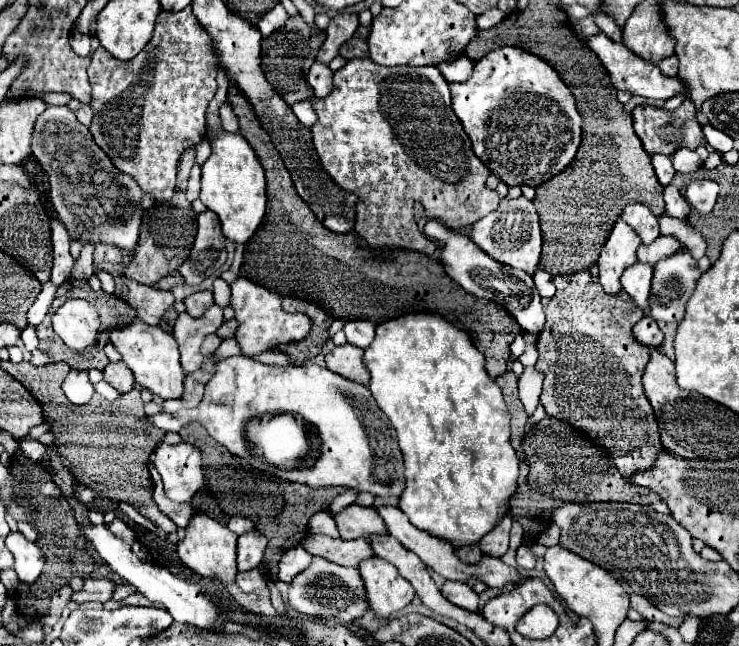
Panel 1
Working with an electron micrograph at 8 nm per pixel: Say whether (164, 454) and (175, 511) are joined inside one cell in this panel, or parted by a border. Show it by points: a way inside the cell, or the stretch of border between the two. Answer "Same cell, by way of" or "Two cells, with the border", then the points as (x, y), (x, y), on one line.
Two cells, with the border (153, 455), (154, 466), (157, 473), (161, 476), (166, 496), (176, 502), (190, 503)

